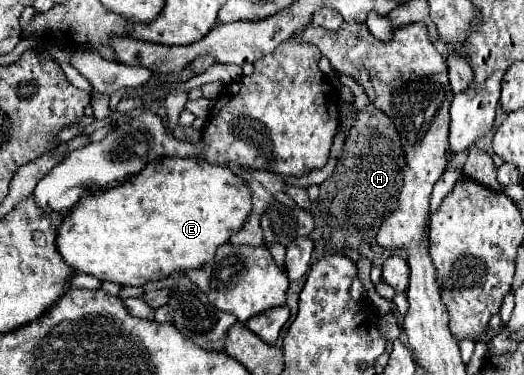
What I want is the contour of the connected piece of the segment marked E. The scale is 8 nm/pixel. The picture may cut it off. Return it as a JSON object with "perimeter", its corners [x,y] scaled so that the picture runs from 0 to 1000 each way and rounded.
{"perimeter":[[[309,419],[290,429],[267,472],[221,493],[202,515],[176,515],[137,557],[111,611],[111,664],[118,648],[118,685],[149,723],[179,733],[195,749],[214,749],[233,765],[271,765],[286,749],[309,749],[324,728],[382,717],[408,696],[412,664],[431,653],[454,621],[481,568],[477,499],[439,456],[435,440],[405,440],[374,419]]]}

